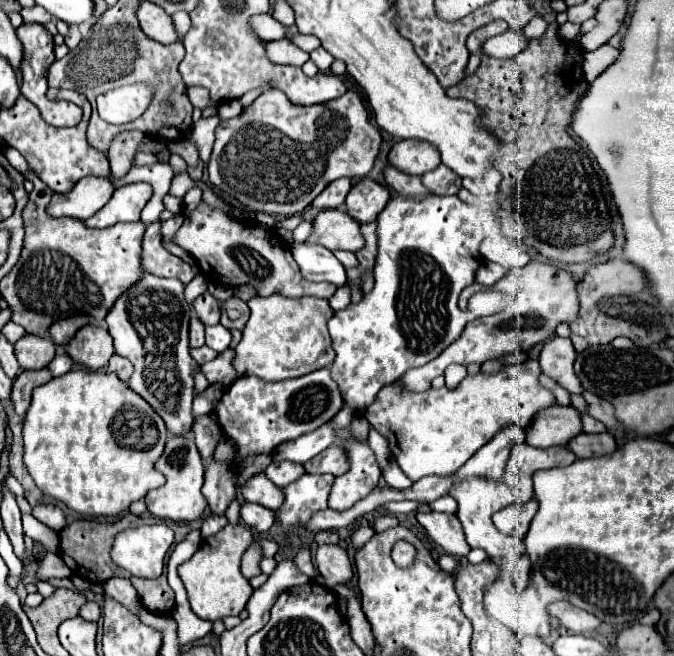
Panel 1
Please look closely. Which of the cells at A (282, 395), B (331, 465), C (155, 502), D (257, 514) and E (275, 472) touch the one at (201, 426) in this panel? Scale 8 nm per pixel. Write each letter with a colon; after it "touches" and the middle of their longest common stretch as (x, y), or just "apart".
A: touches (218, 424)
B: apart
C: touches (197, 447)
D: apart
E: apart

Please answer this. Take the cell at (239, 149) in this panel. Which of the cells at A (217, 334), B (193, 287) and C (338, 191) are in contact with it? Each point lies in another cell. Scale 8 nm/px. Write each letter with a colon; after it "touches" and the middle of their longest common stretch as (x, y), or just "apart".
A: apart
B: apart
C: touches (327, 185)

